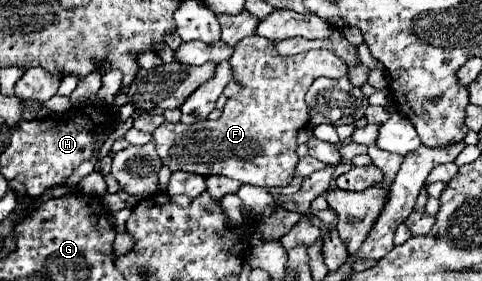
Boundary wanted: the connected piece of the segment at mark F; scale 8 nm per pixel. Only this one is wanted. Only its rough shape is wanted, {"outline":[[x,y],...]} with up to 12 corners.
{"outline":[[261,36],[231,56],[241,92],[219,120],[163,122],[173,172],[291,184],[305,92],[341,78],[331,50],[277,54]]}

